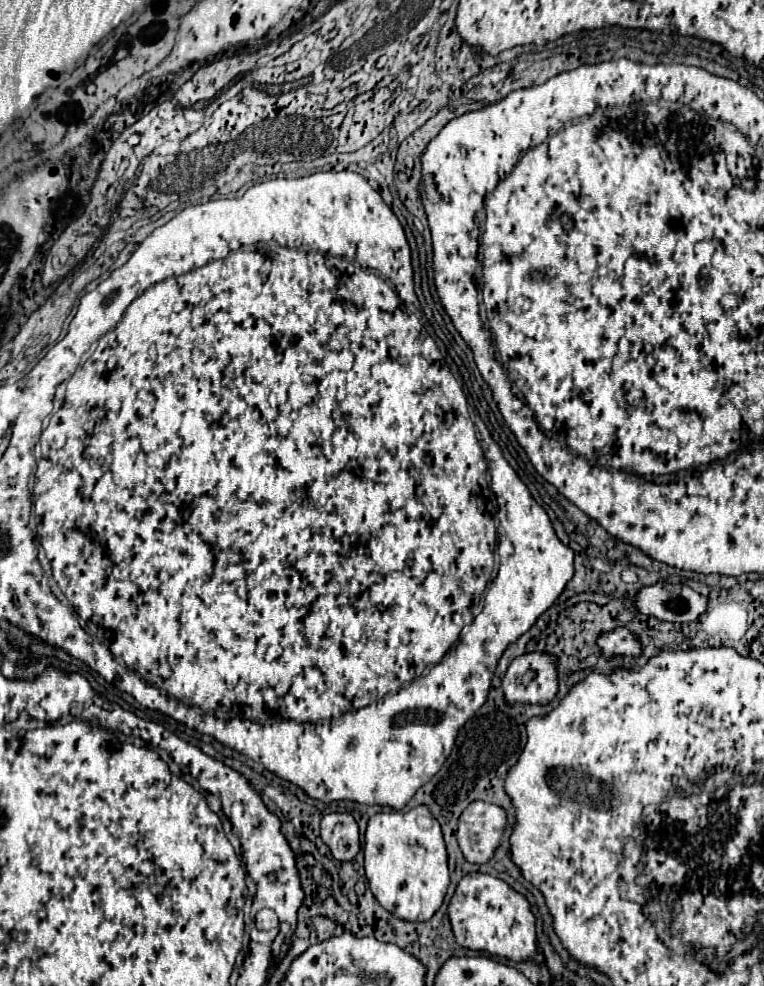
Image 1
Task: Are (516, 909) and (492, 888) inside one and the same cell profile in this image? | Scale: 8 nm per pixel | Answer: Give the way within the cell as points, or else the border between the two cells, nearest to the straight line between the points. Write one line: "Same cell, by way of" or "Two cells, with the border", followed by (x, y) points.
Same cell, by way of (504, 901)

